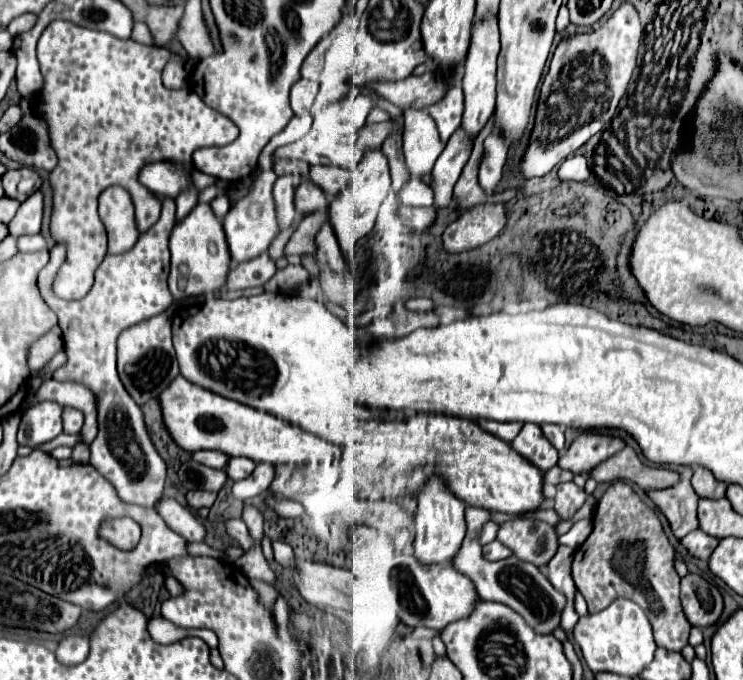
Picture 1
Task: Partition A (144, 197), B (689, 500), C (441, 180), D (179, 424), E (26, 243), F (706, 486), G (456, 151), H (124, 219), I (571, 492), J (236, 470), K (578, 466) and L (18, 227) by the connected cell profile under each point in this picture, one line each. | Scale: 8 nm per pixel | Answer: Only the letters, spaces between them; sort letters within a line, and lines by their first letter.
A
B
C G
D
E
F
H
I
J
K
L

